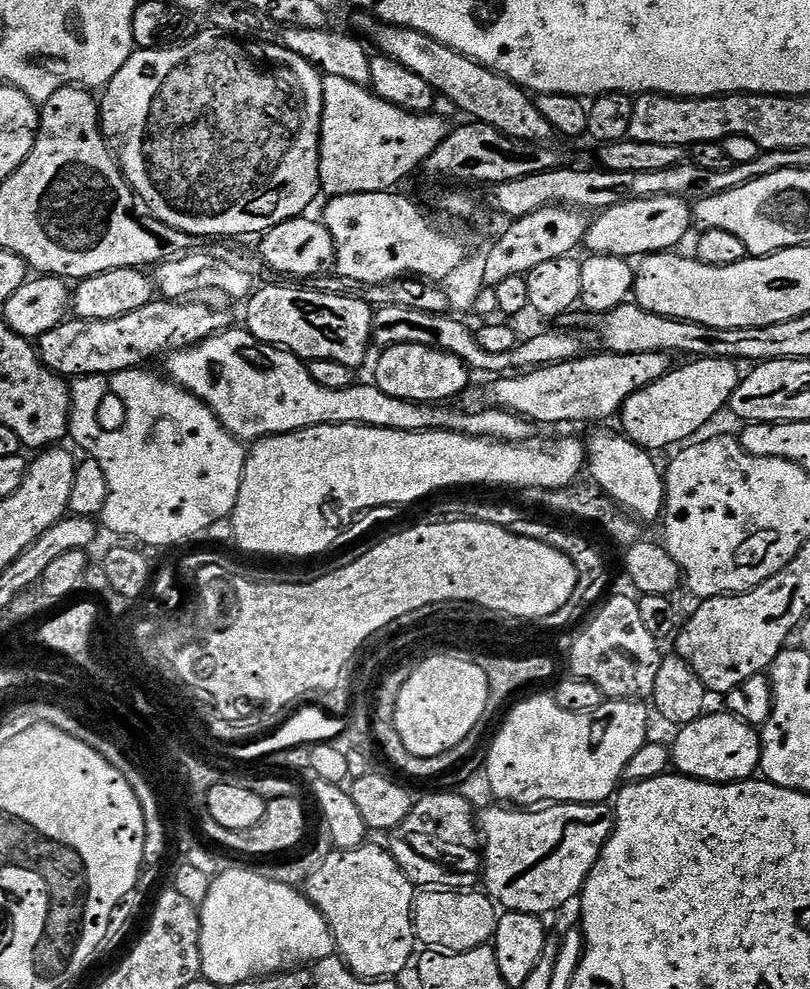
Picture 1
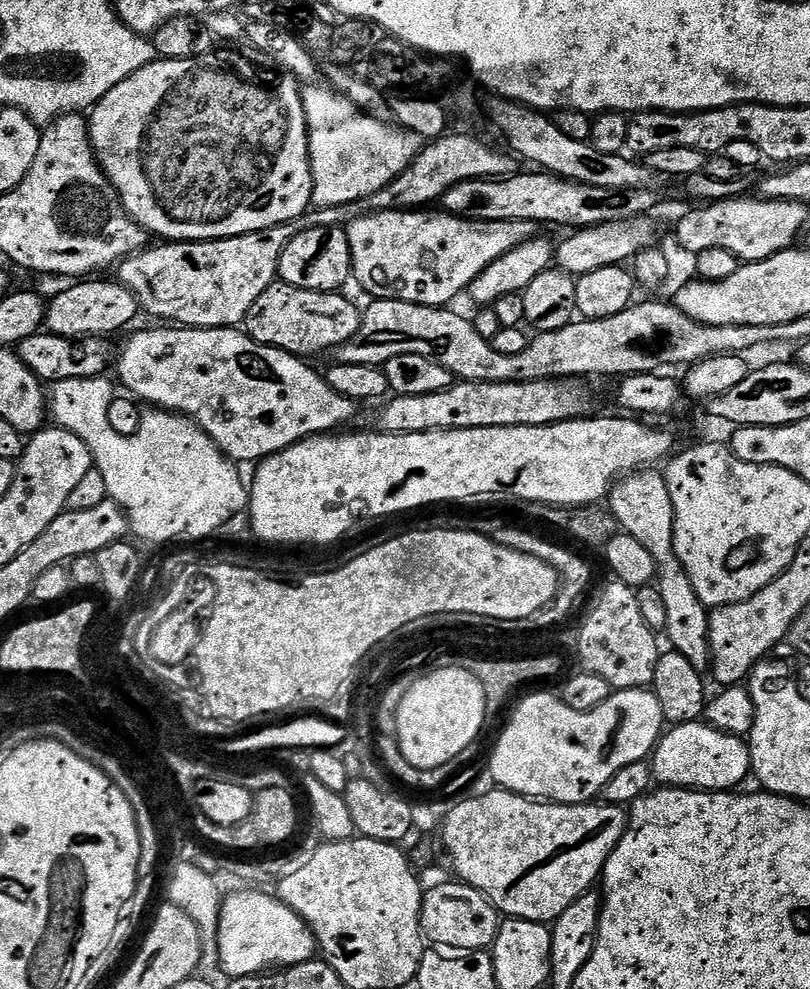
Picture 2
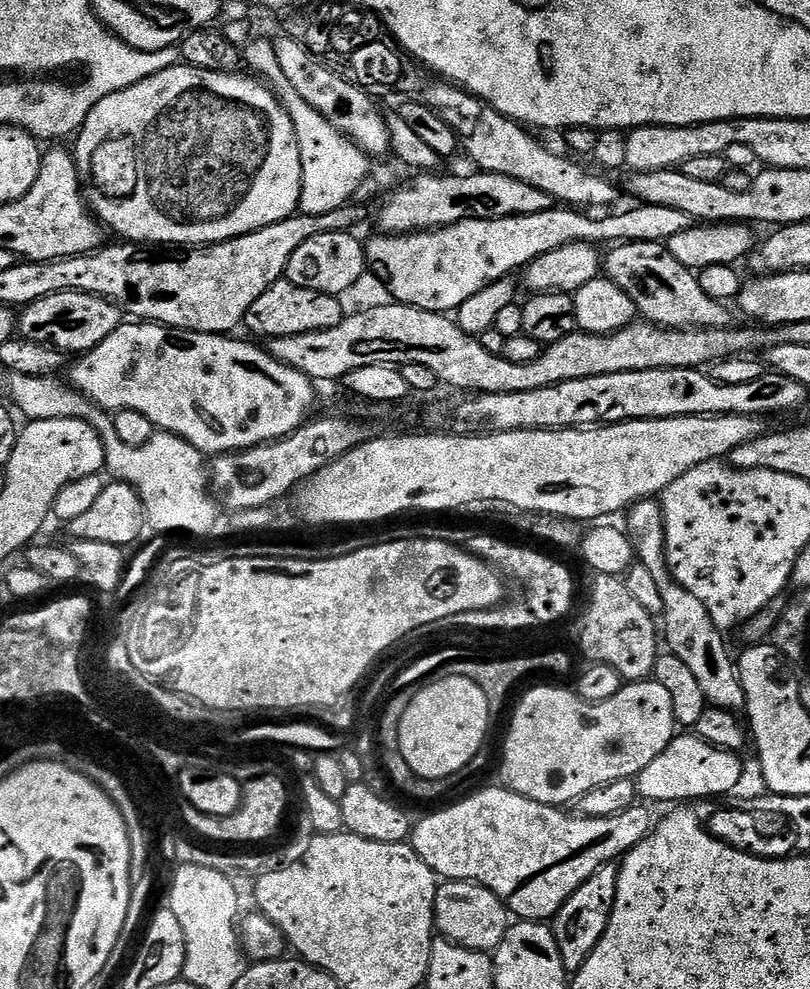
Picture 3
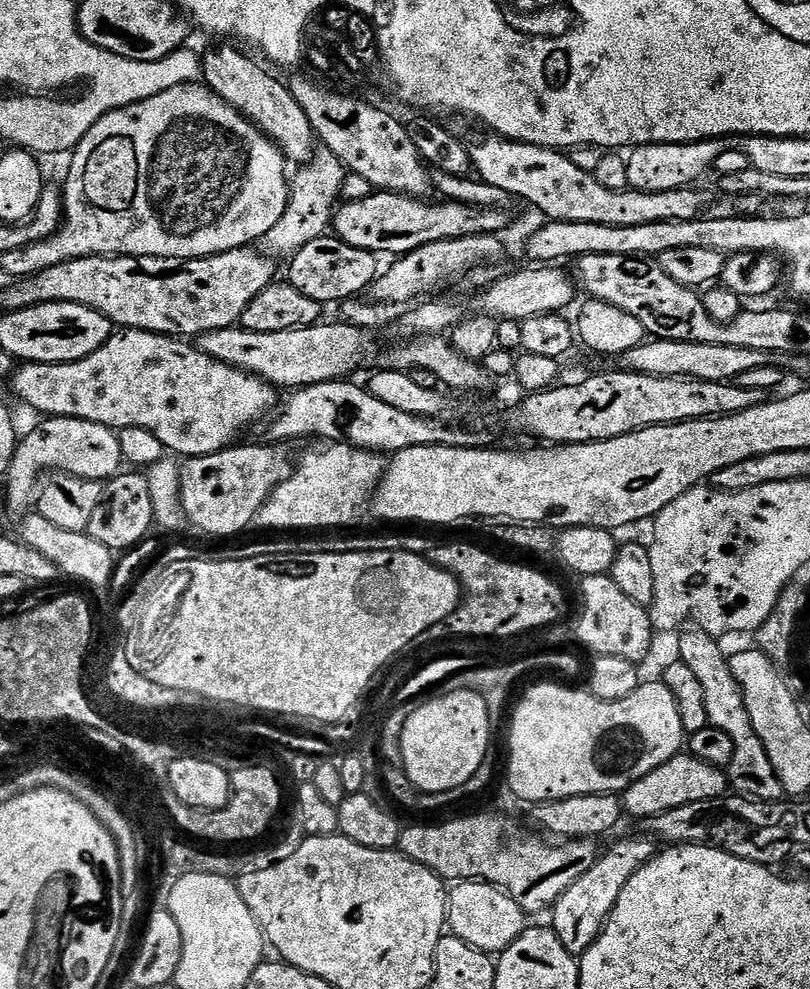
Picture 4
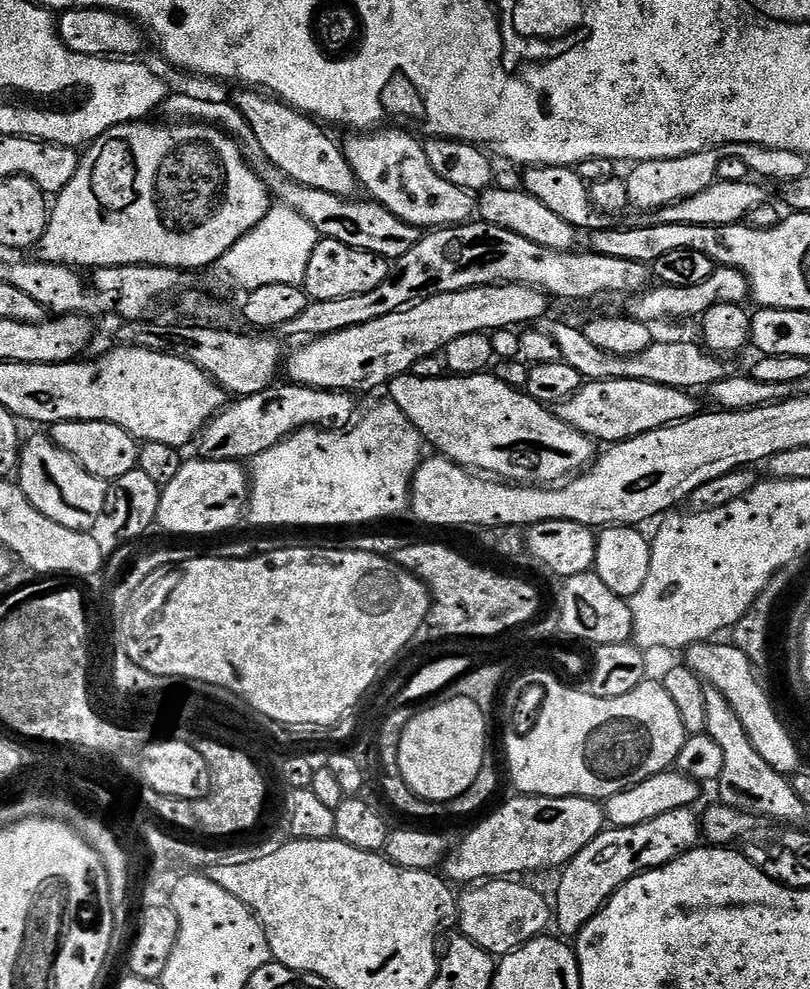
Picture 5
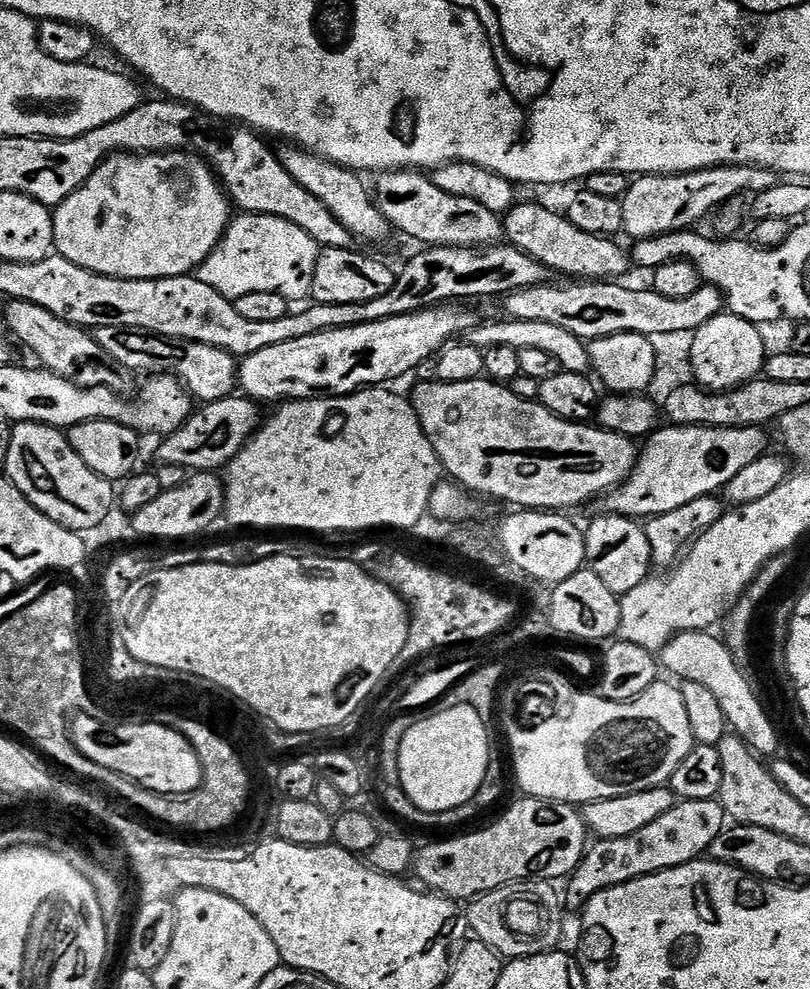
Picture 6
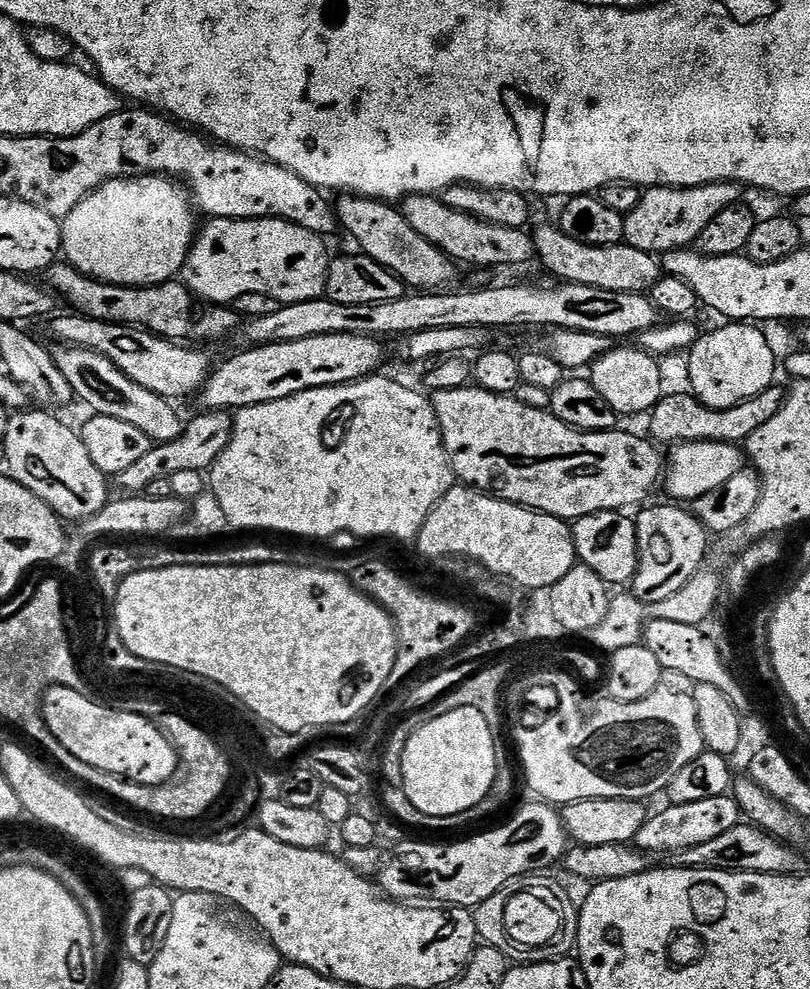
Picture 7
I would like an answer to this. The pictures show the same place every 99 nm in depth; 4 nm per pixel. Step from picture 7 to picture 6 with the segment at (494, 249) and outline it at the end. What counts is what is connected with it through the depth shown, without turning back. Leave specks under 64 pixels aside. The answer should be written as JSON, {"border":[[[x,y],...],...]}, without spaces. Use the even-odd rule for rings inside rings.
{"border":[[[393,170],[381,172],[375,177],[374,196],[378,201],[380,213],[387,218],[397,233],[405,232],[420,246],[441,248],[479,248],[485,244],[495,244],[505,239],[506,233],[501,217],[486,210],[470,198],[446,194],[434,186],[431,175],[420,170]]]}

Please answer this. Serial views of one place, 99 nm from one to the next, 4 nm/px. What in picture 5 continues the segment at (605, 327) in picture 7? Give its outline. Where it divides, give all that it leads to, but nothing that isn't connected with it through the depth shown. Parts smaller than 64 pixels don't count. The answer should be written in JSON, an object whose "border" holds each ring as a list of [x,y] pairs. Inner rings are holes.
{"border":[[[716,266],[713,267],[710,278],[706,278],[706,282],[698,282],[698,286],[666,286],[660,284],[629,295],[627,297],[626,315],[630,320],[637,320],[647,325],[659,320],[692,322],[703,317],[706,310],[710,310],[719,304],[743,305],[744,299],[747,301],[749,296],[748,280],[744,277],[744,273],[737,268]]]}

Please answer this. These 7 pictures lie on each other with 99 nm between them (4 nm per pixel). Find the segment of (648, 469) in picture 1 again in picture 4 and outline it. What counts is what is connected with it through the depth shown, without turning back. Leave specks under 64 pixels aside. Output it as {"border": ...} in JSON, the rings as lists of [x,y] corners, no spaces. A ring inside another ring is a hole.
{"border":[[[691,631],[679,633],[678,658],[686,666],[690,666],[691,672],[702,685],[709,725],[722,730],[730,738],[730,742],[734,742],[734,758],[726,770],[731,791],[746,796],[749,800],[783,801],[786,796],[784,787],[778,774],[774,774],[774,766],[766,754],[766,746],[762,746],[762,738],[758,738],[754,730],[754,722],[750,722],[750,710],[746,710],[744,695],[728,665],[729,657],[726,652],[724,656],[720,649],[721,641],[709,632]]]}

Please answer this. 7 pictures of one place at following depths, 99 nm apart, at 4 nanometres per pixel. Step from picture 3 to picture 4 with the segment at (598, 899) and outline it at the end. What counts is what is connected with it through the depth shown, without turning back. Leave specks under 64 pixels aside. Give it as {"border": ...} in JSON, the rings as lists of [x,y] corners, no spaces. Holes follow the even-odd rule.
{"border":[[[639,835],[612,844],[605,852],[603,849],[597,855],[594,866],[590,866],[590,870],[586,870],[586,874],[582,874],[582,878],[578,878],[578,882],[574,882],[574,886],[570,886],[570,890],[566,890],[566,894],[562,894],[562,898],[558,898],[552,905],[550,927],[556,933],[558,942],[566,946],[571,956],[579,958],[586,950],[590,950],[590,946],[594,946],[626,882],[630,882],[638,869],[656,855],[657,845],[652,845],[655,843],[647,835]]]}

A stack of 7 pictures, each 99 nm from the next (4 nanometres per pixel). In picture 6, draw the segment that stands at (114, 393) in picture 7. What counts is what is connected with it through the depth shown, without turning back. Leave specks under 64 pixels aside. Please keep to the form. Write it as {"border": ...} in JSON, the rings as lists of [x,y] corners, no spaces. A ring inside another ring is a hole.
{"border":[[[8,300],[2,308],[7,331],[13,341],[25,344],[39,363],[47,371],[58,374],[80,388],[108,388],[112,392],[128,394],[132,388],[133,373],[123,368],[102,346],[98,346],[95,335],[91,331],[74,326],[54,314],[50,310],[42,310],[42,306],[34,306],[34,302]]]}

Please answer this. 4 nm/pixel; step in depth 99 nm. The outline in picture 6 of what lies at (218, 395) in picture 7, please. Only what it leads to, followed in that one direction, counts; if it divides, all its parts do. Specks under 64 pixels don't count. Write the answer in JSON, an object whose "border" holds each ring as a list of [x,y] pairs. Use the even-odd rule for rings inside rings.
{"border":[[[467,307],[422,308],[419,312],[408,312],[404,316],[391,316],[385,320],[375,320],[349,328],[335,328],[329,332],[310,334],[310,338],[294,338],[290,342],[278,342],[278,346],[266,346],[266,350],[258,350],[258,354],[250,354],[239,361],[239,387],[243,395],[257,402],[291,402],[317,398],[347,398],[361,388],[387,385],[392,382],[388,380],[396,380],[407,372],[408,375],[415,373],[419,364],[433,359],[434,354],[439,353],[445,344],[475,328],[478,317],[464,308]]]}

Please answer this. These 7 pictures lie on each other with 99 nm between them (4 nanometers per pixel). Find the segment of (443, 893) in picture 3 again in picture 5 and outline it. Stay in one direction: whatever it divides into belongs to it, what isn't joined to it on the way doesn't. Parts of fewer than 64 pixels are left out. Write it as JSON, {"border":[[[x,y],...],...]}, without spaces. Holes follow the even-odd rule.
{"border":[[[512,878],[480,882],[467,890],[461,891],[458,896],[458,928],[464,931],[461,932],[463,939],[474,942],[494,958],[509,956],[515,948],[522,947],[536,936],[545,935],[554,920],[553,909],[550,907],[549,901],[548,904],[544,901],[542,893],[535,892],[534,889],[527,888],[524,884],[516,883],[520,882]]]}

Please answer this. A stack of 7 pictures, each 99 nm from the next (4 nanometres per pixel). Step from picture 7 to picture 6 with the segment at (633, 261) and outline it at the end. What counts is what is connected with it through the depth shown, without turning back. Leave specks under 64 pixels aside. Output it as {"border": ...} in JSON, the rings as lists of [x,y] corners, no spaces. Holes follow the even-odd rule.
{"border":[[[517,202],[512,205],[512,209],[507,212],[502,220],[506,233],[507,243],[513,244],[518,250],[522,250],[526,254],[530,254],[530,258],[534,258],[543,264],[545,268],[553,273],[561,272],[561,277],[575,278],[580,282],[616,282],[628,272],[630,269],[630,256],[627,251],[624,252],[616,245],[615,239],[606,236],[595,236],[594,234],[586,234],[586,230],[578,230],[578,226],[574,226],[574,222],[570,222],[567,215],[551,212],[548,208],[543,208],[540,204],[523,204]]]}

